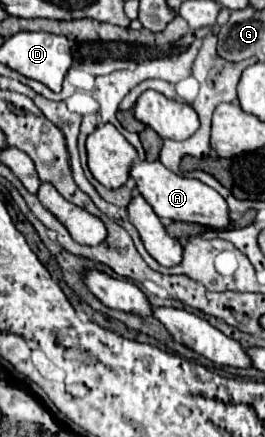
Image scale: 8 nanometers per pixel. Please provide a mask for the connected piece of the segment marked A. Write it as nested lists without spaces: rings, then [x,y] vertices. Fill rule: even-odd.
[[[160,161],[136,163],[130,171],[130,177],[136,179],[138,191],[142,193],[142,197],[146,201],[150,201],[150,205],[162,219],[198,223],[198,225],[212,227],[212,229],[226,229],[230,225],[226,199],[218,191],[214,191],[212,187],[208,187],[206,183],[202,183],[198,179],[188,179],[188,177],[176,175],[170,169],[166,169]]]

